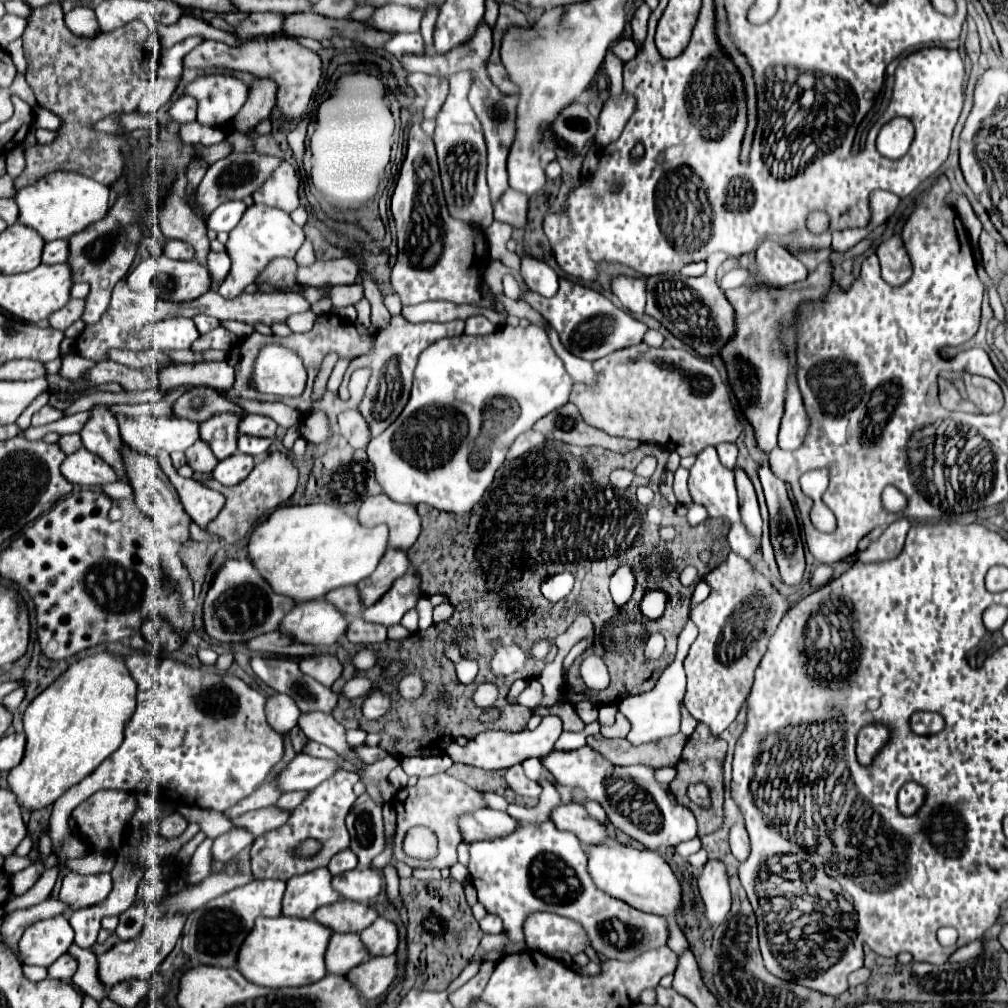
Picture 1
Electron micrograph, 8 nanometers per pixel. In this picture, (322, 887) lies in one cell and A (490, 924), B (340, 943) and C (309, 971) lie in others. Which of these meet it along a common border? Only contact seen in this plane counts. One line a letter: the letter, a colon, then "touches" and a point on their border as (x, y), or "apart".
A: apart
B: apart
C: touches (296, 916)

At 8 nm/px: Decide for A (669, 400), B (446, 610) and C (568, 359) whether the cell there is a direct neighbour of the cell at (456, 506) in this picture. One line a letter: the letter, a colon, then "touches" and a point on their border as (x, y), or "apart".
A: touches (570, 393)
B: apart
C: touches (558, 355)

